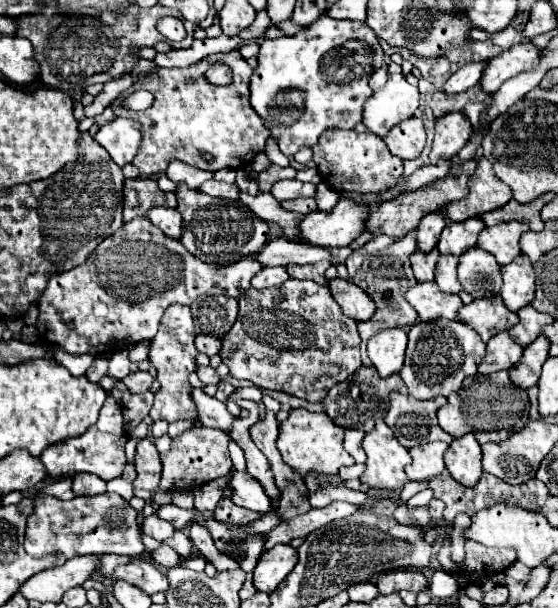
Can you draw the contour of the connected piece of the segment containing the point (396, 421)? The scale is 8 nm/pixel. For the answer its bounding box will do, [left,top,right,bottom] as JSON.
[386,392,450,450]

